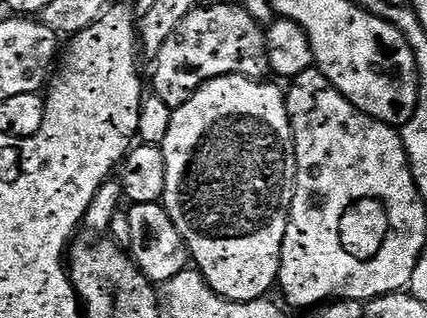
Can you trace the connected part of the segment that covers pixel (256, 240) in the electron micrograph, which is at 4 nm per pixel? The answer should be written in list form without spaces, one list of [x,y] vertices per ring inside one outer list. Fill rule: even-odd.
[[[241,75],[217,76],[216,79],[207,80],[194,88],[184,98],[180,107],[172,110],[169,133],[165,133],[165,141],[161,144],[165,157],[165,193],[161,200],[162,205],[169,213],[173,225],[177,225],[177,233],[181,233],[181,237],[185,241],[190,262],[203,274],[205,281],[213,290],[219,287],[216,291],[218,295],[227,291],[227,275],[243,275],[243,283],[231,283],[231,287],[259,287],[259,291],[264,295],[267,293],[263,289],[263,283],[247,283],[247,279],[251,279],[251,275],[279,275],[280,253],[283,248],[285,231],[288,228],[293,193],[296,189],[296,147],[291,118],[287,112],[287,96],[284,88],[274,87],[269,82],[248,79]],[[207,259],[219,259],[219,263],[231,263],[231,267],[227,267],[227,275],[219,275],[219,279],[215,279],[214,275],[217,273],[215,263],[207,263]]]

